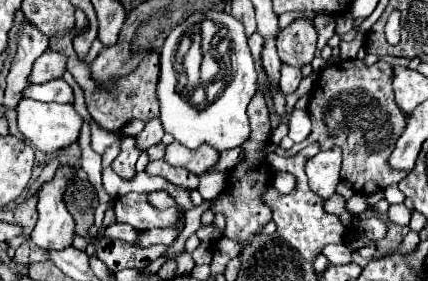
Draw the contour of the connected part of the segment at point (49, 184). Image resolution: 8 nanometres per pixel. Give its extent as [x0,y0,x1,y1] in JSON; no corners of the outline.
[31,163,77,249]

